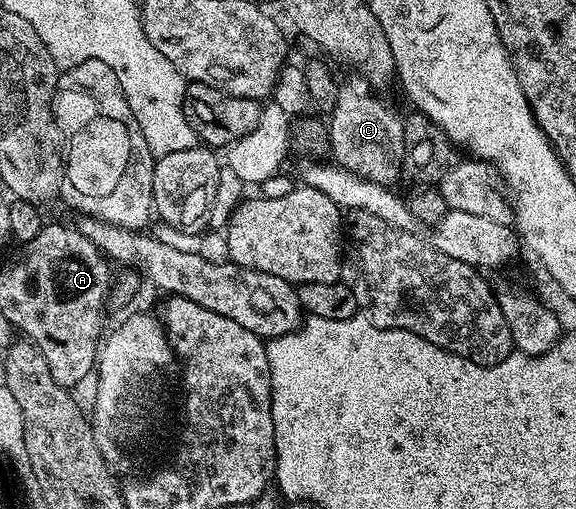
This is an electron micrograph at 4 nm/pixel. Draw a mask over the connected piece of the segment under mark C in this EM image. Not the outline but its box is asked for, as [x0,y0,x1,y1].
[328,78,404,186]

